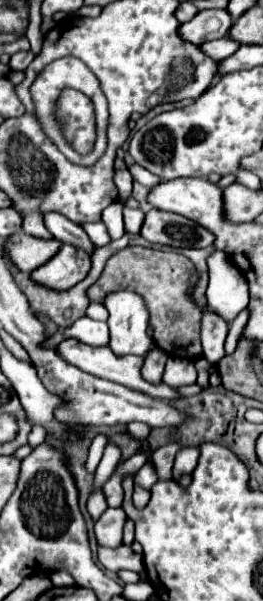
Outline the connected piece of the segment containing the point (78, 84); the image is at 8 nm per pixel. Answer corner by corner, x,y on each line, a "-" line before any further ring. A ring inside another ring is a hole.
76,57
61,58
58,59
58,61
54,61
54,63
50,63
50,65
46,65
46,67
38,73
38,77
34,79
34,83
32,83
32,87
30,87
30,95
32,95
32,101
34,101
34,117
40,121
42,131
48,133
48,139
50,139
52,143
64,141
64,137
62,137
62,133
60,133
60,127
56,125
56,119
52,119
52,101
56,101
56,93
60,93
60,89
64,89
64,87
72,87
72,89
81,91
86,97
92,99
92,103
94,103
94,107
96,107
96,133
98,133
98,137
96,137
94,151
92,151
90,155
82,157
82,155
78,155
78,153
72,151
72,149
60,149
60,153
64,153
64,157
66,157
68,161
72,161
74,165
90,167
90,165
94,165
94,163
104,155
104,151
106,151
108,105
106,105
106,97
104,97
104,93
102,93
102,89
100,89
100,83
98,83
96,75
94,75
80,59
76,59

